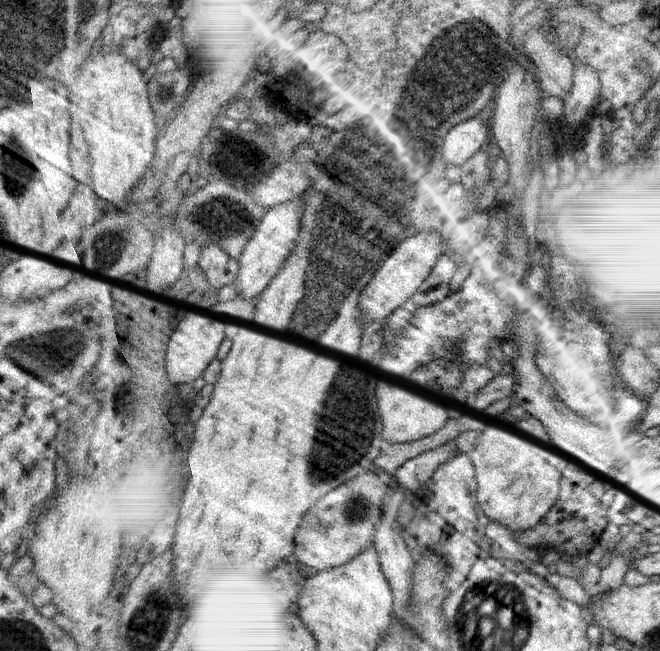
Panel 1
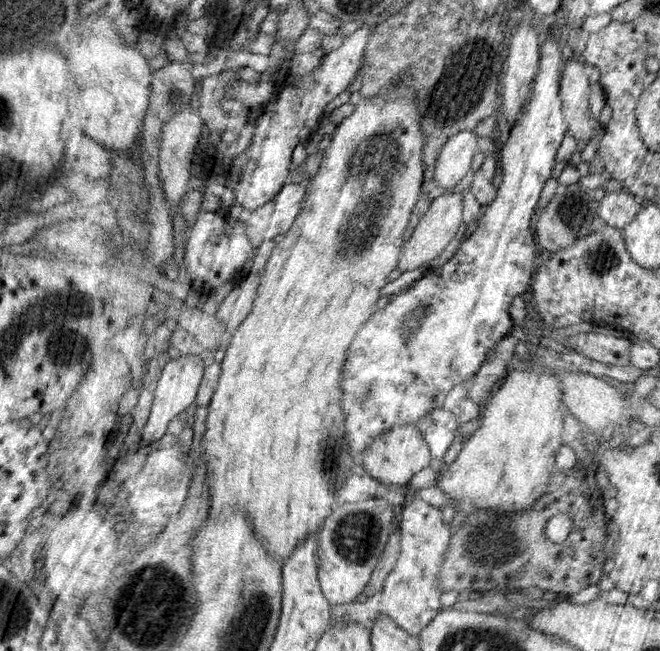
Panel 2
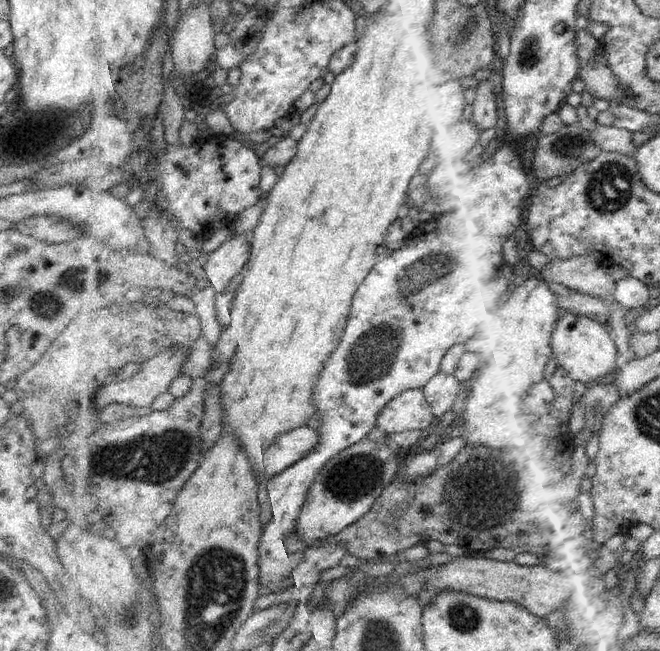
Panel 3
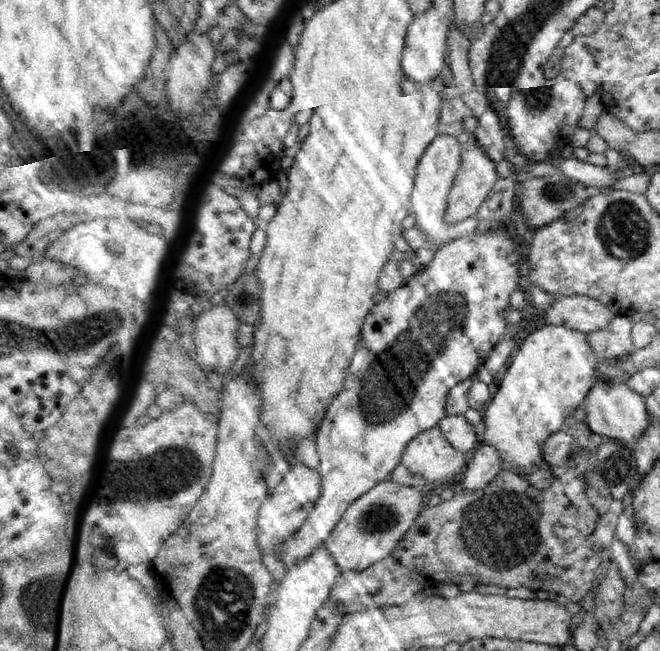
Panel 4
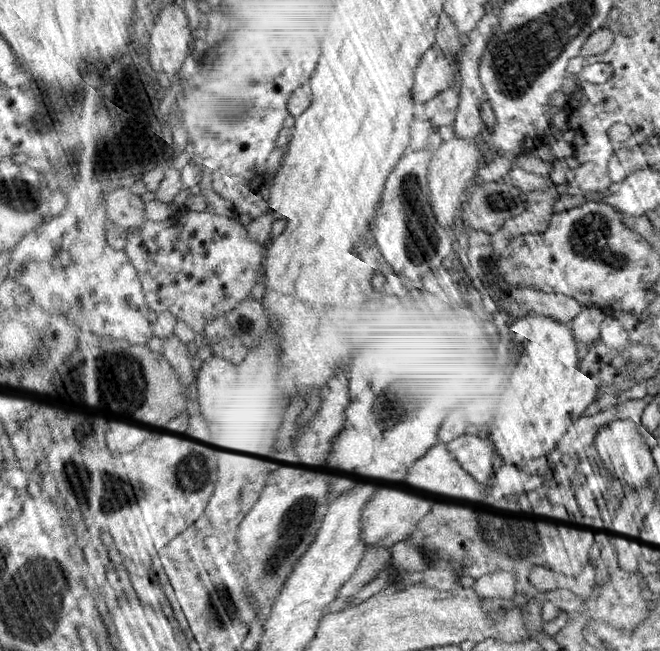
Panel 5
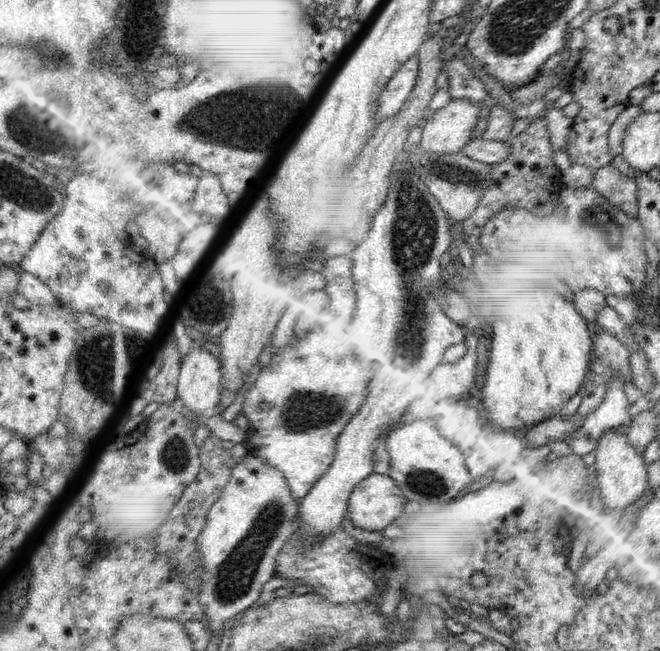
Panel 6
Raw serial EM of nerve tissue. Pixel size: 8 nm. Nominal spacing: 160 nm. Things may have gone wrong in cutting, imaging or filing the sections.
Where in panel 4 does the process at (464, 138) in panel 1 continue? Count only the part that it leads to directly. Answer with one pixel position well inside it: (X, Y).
(440, 167)

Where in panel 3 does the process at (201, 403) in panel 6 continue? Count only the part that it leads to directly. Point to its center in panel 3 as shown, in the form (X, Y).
(227, 262)

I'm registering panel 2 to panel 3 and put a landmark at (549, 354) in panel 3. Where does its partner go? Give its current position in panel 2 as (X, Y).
(566, 416)

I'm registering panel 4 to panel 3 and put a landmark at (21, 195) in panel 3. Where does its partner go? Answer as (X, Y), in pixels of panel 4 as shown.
(48, 238)

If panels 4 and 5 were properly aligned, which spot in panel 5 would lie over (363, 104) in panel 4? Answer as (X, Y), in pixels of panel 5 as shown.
(349, 113)

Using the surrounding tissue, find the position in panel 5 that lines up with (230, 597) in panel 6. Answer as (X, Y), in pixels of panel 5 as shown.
(246, 627)

